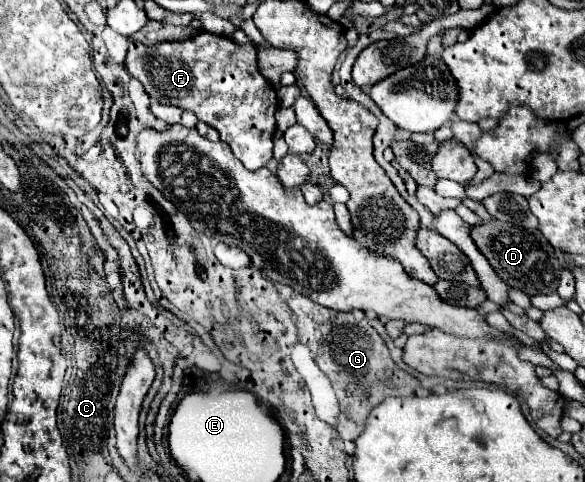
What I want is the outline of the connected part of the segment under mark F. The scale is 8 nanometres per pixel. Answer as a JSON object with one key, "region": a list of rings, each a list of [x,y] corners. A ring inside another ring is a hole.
{"region":[[[206,30],[180,42],[160,42],[154,46],[144,46],[130,38],[124,64],[126,70],[142,82],[150,98],[192,110],[202,122],[216,128],[220,138],[248,170],[264,168],[272,158],[278,98],[276,90],[256,66],[256,48],[252,44],[236,44],[228,36]]]}

